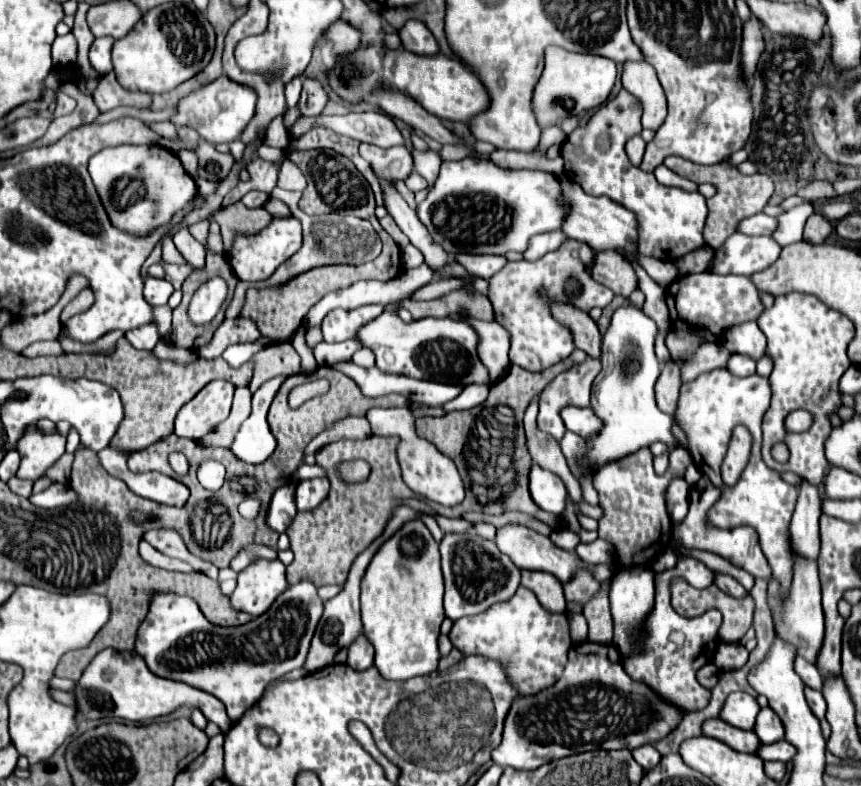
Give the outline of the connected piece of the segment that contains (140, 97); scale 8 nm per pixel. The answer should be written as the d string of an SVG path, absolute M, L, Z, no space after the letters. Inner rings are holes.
M114 72L110 74L104 74L96 92L94 92L94 104L98 106L100 112L108 112L112 108L118 108L118 106L136 106L136 108L150 108L152 104L152 96L150 94L144 94L144 92L128 92L124 90Z

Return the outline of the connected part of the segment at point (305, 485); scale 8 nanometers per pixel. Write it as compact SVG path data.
M314 478L302 480L296 488L296 506L298 510L312 510L316 508L328 494L330 482L328 478Z

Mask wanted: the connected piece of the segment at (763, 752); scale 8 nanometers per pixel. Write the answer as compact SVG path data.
M778 740L776 744L762 744L754 754L760 756L762 760L788 762L788 760L792 760L792 756L794 756L794 748L792 748L792 744L788 744L786 740Z

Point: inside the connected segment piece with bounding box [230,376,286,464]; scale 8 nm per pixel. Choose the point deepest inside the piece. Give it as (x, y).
(254, 442)

